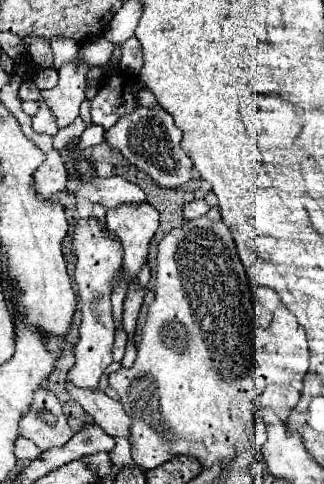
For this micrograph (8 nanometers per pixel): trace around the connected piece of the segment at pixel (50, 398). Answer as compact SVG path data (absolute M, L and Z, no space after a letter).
M35 389L33 403L19 421L19 433L31 439L41 451L61 447L73 437L73 429L67 425L61 403L51 389Z

